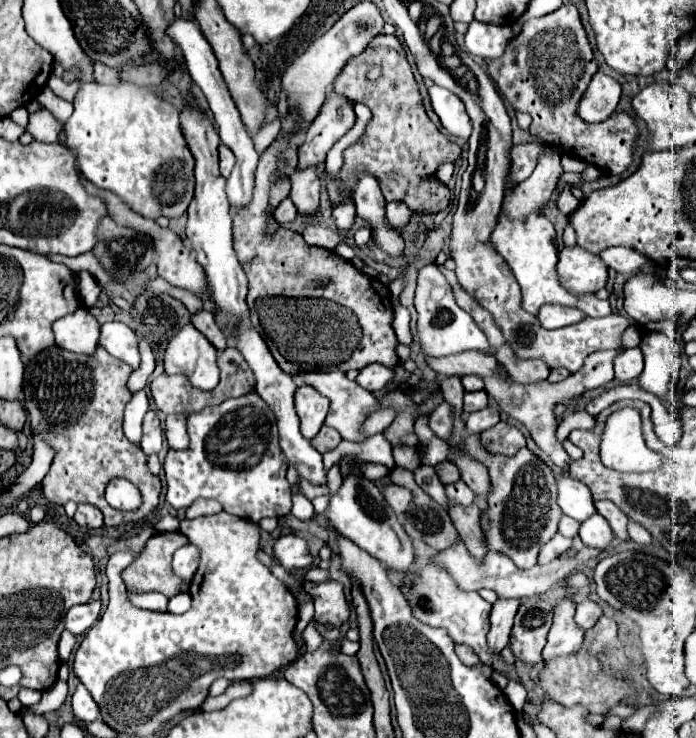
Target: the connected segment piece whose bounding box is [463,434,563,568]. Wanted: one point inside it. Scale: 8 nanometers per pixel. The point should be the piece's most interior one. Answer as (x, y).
(523, 514)

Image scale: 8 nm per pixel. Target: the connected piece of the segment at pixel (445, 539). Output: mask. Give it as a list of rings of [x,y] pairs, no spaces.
[[[393,468],[389,472],[393,484],[407,488],[413,494],[413,500],[405,512],[403,528],[411,540],[423,540],[435,550],[443,550],[459,540],[459,534],[447,514],[431,496],[427,496],[417,482],[413,480],[413,472],[405,468]]]

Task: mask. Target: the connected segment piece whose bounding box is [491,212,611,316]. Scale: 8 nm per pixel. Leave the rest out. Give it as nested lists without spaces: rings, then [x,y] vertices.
[[[499,214],[497,226],[491,234],[491,244],[497,252],[507,260],[511,266],[523,294],[523,308],[531,314],[537,314],[543,304],[561,304],[561,306],[575,306],[581,308],[587,316],[609,316],[611,306],[609,300],[599,300],[595,294],[589,296],[575,296],[567,292],[557,278],[557,244],[555,244],[555,228],[553,224],[541,214],[529,214],[523,220],[511,220],[505,214]]]

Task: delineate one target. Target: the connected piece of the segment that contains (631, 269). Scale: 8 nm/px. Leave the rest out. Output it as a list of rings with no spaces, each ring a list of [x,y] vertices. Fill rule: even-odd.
[[[625,246],[605,248],[603,252],[599,252],[599,258],[605,262],[605,266],[609,266],[621,274],[635,274],[635,272],[639,272],[639,268],[643,264],[649,262],[645,256],[641,256],[639,252],[633,252],[631,248],[625,248]]]

